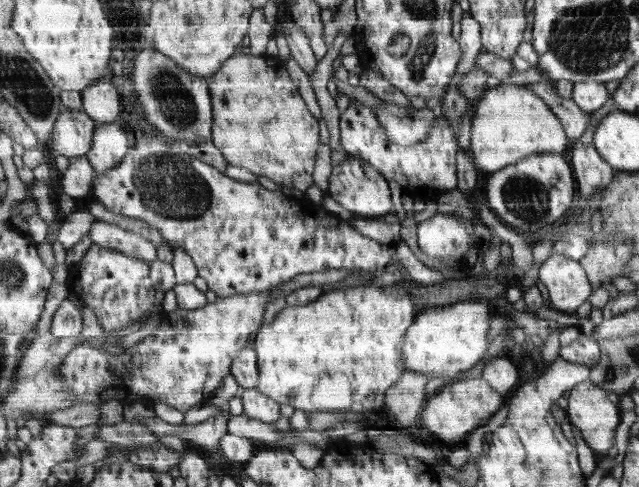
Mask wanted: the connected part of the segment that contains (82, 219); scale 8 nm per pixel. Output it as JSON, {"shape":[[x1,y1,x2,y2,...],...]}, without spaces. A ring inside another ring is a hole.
{"shape":[[75,211,64,217,57,238,65,249,73,248,85,236,90,236,93,224,98,221,91,211]]}

